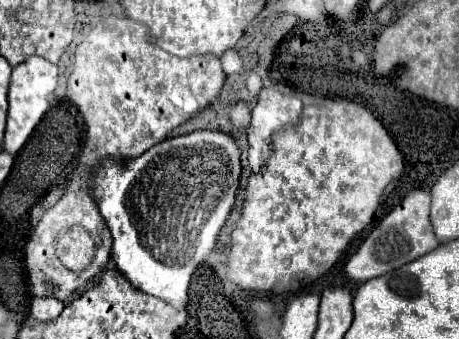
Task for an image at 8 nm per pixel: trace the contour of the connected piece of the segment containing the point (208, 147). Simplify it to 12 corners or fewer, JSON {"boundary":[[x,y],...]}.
{"boundary":[[218,130],[106,158],[116,268],[182,310],[240,178]]}

